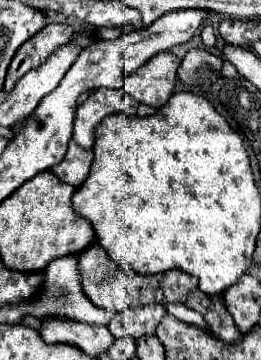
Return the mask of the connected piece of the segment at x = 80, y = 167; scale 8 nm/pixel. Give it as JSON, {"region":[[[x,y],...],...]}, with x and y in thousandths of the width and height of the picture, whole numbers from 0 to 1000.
{"region":[[[284,389],[261,400],[261,422],[245,433],[245,444],[199,467],[199,478],[253,511],[276,511],[276,517],[307,517],[330,494],[337,494],[337,478],[345,478],[345,461],[352,461],[352,439],[360,439],[360,422],[352,411],[307,411]]]}

